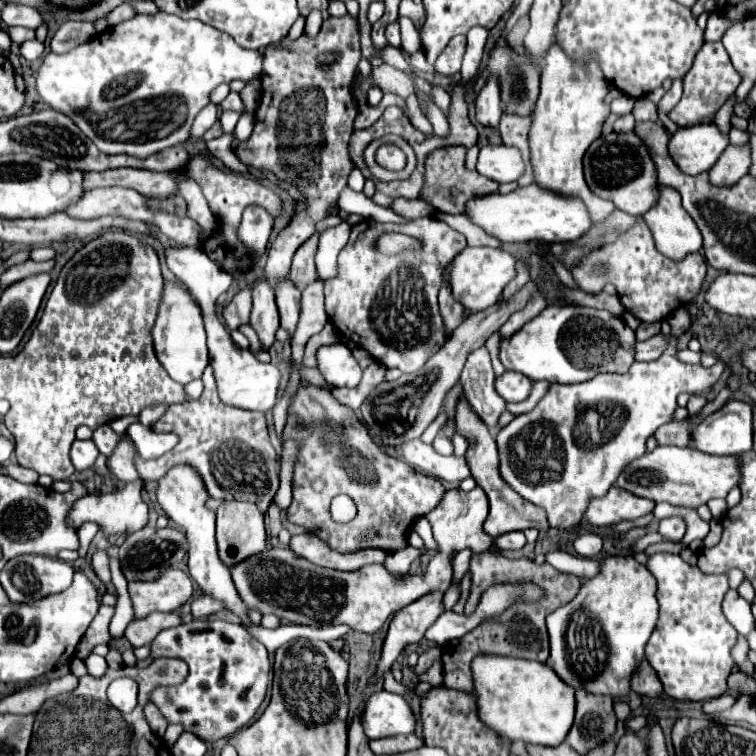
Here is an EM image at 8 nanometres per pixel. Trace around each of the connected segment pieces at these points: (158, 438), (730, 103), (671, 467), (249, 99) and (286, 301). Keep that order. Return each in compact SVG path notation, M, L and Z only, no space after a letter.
M138 422L130 424L126 434L132 438L132 442L136 444L136 450L140 454L142 460L150 460L150 458L160 458L164 452L172 450L178 442L176 434L166 434L166 432L152 432L152 428L140 426Z
M733 95L718 110L714 118L714 123L725 134L729 134L729 131L730 131L729 130L731 127L730 120L734 113L734 105L735 105L735 96Z
M656 446L652 452L630 462L616 480L626 492L654 502L668 502L674 506L698 508L712 498L726 498L726 494L738 486L740 472L736 470L736 456L714 456L694 448Z
M248 84L248 86L240 92L240 98L242 98L242 104L244 104L244 114L254 114L256 104L258 104L258 94L256 94L256 90Z
M284 278L284 282L280 282L280 290L276 290L276 304L280 312L280 326L288 332L288 342L292 342L300 320L300 290L296 290L288 278Z

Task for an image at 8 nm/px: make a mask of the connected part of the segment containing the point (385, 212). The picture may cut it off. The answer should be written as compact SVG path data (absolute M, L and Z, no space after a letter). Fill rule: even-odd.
M344 188L344 192L340 194L338 208L348 214L360 214L364 218L372 218L376 222L394 222L394 224L408 222L404 216L392 212L392 208L382 208L374 204L370 198L366 198L362 192L352 192L350 188Z

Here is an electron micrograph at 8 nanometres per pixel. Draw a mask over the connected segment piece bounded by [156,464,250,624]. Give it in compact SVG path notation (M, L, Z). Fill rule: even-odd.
M188 464L174 466L158 482L156 500L158 500L160 508L168 514L168 518L186 532L186 538L188 538L188 568L190 568L190 576L196 580L200 590L214 596L214 598L218 598L218 600L222 600L236 616L240 616L242 622L248 624L250 618L244 614L244 602L240 600L240 596L238 596L238 592L234 588L230 570L220 562L218 552L216 552L216 540L214 540L216 512L206 506L208 490L206 490L206 484L200 478L200 474Z

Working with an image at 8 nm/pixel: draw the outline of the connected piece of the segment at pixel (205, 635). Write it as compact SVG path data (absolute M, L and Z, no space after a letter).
M192 620L162 630L150 644L152 658L170 656L188 664L190 672L180 686L156 688L152 702L168 722L180 722L204 742L216 742L250 724L268 688L268 652L242 624L226 620Z

